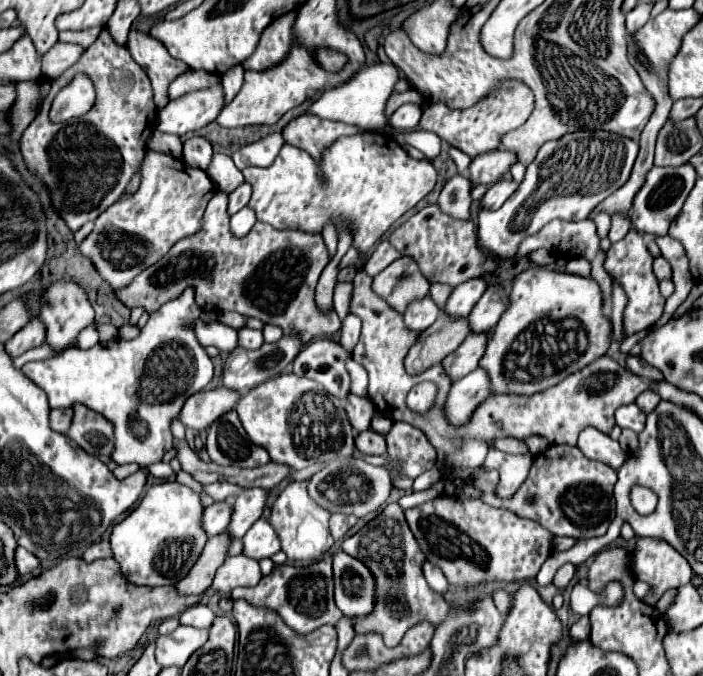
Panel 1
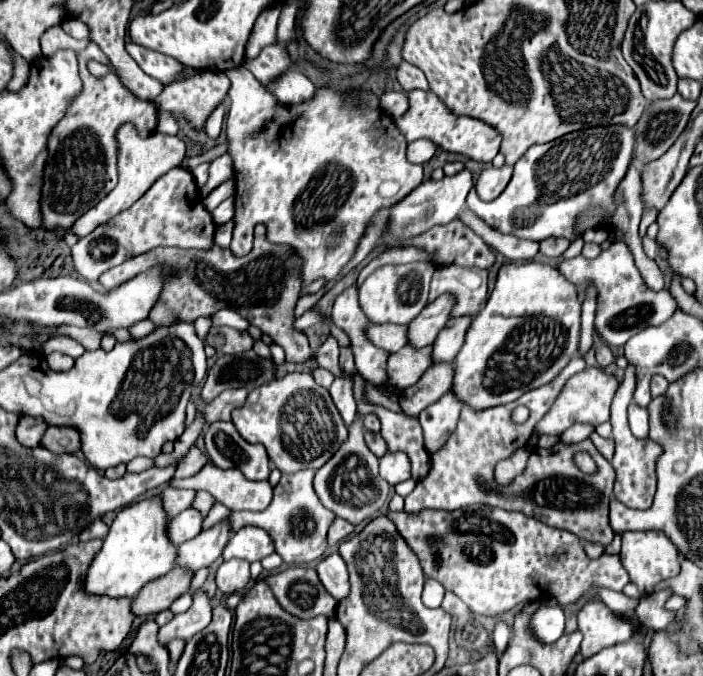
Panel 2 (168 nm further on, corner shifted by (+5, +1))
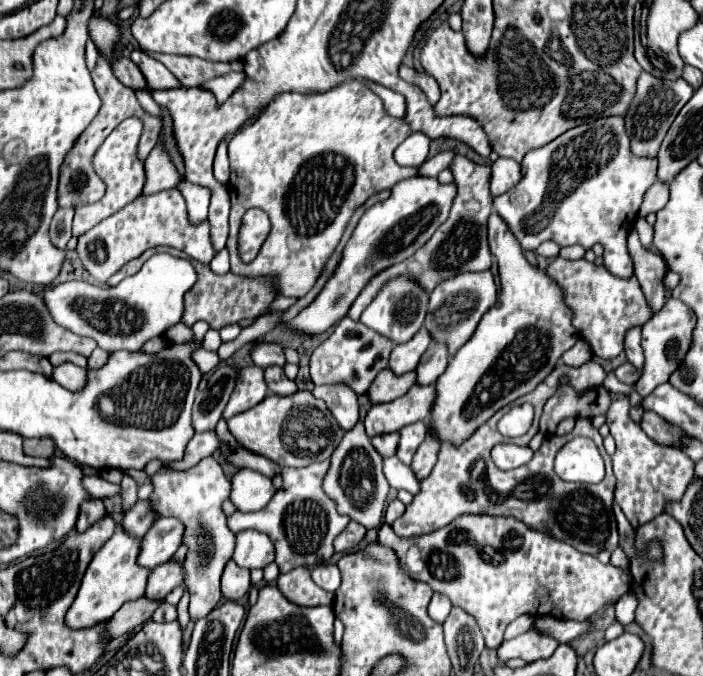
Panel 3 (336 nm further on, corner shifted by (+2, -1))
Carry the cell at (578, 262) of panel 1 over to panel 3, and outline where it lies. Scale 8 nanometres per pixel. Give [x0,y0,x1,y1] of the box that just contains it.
[562,338,592,366]

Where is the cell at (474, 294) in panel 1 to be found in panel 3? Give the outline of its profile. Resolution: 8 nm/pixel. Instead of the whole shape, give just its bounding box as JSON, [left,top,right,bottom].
[388,328,432,376]

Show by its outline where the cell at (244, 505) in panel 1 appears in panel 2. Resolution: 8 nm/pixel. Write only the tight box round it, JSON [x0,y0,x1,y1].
[179,518,233,570]

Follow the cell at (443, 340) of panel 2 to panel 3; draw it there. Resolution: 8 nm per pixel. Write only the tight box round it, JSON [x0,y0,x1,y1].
[416,342,448,386]

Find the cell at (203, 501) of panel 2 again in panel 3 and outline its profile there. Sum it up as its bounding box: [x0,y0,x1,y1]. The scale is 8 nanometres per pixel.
[148,456,236,620]

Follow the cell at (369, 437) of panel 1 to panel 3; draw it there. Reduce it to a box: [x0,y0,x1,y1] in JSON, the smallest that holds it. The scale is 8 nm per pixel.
[372,432,400,458]

